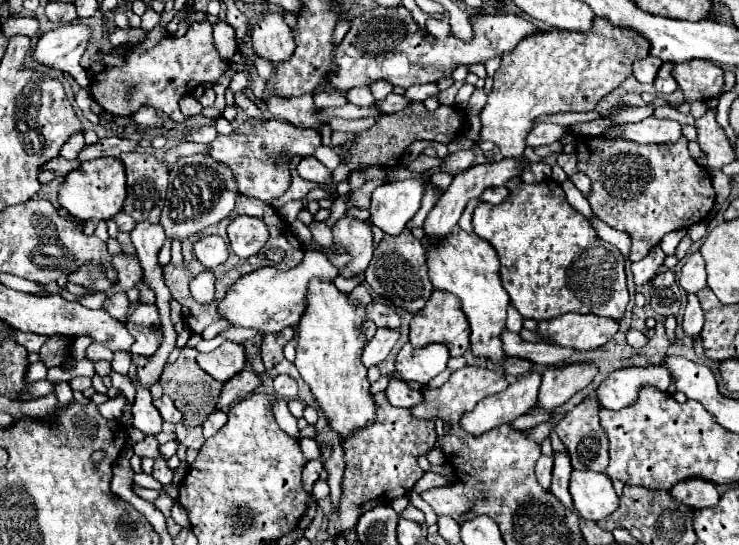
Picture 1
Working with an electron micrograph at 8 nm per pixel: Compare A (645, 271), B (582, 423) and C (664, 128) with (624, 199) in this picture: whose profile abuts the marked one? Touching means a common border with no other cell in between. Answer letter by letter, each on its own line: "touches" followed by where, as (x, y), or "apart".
A: touches (646, 254)
B: apart
C: touches (640, 144)

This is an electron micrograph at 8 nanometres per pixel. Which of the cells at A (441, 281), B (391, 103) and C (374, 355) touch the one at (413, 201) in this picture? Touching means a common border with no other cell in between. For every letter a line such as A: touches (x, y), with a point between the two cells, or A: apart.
A: apart
B: apart
C: apart

